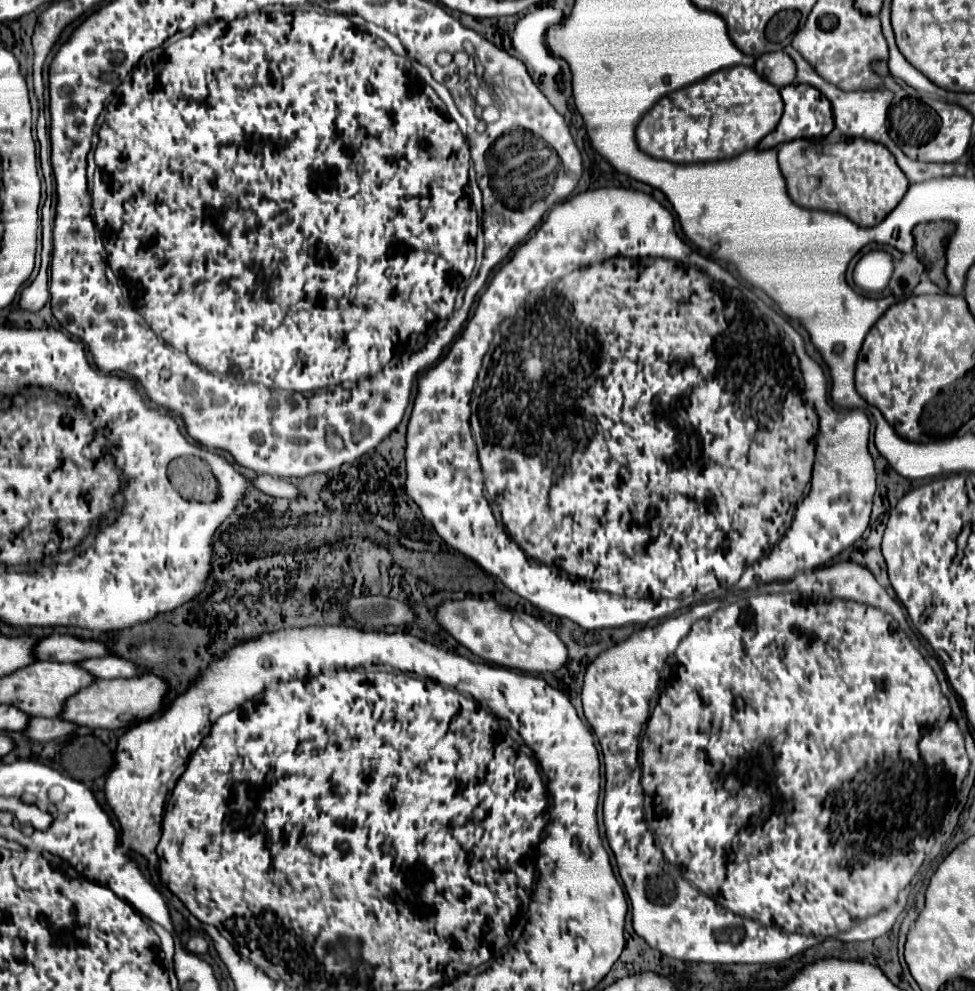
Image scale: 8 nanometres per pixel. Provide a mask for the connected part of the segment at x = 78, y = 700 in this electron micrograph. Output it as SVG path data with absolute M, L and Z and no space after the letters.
M143 673L131 679L111 679L111 681L93 681L93 685L81 689L65 701L65 709L61 719L71 721L75 725L85 725L91 729L119 729L119 727L133 727L141 721L151 719L161 711L161 701L167 693L167 683L157 675Z

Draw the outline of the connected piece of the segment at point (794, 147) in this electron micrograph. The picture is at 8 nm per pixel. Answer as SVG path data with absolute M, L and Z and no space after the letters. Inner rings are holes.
M795 139L781 145L779 165L787 181L789 197L795 203L809 209L841 213L859 227L875 227L881 223L899 205L909 187L905 173L899 169L889 149L865 139ZM811 151L817 151L821 161L813 161ZM801 169L807 169L805 177L799 175Z

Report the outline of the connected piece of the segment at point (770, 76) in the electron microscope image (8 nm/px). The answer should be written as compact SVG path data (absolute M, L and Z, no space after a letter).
M785 51L761 55L755 61L755 71L775 87L785 87L795 81L795 65Z

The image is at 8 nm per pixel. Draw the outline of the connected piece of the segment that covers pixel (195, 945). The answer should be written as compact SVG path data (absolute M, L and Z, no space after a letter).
M195 935L195 937L191 937L191 939L187 941L187 949L193 951L193 953L199 953L199 955L207 953L207 947L209 947L207 939L205 939L205 937L199 937L199 935Z

